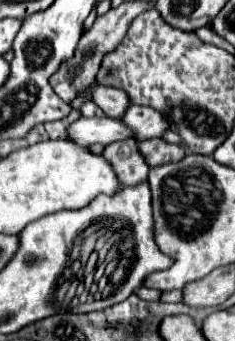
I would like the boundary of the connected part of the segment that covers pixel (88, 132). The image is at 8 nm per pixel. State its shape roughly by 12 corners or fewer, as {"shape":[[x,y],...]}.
{"shape":[[109,117],[77,119],[67,139],[79,147],[113,143],[133,137]]}

